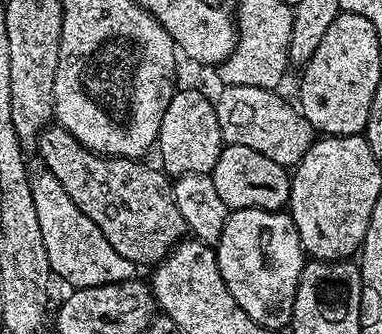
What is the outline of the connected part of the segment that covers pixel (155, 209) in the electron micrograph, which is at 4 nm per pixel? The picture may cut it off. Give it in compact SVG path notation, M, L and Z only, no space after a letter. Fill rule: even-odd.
M133 168L133 200L121 206L95 204L82 206L80 210L93 220L93 224L97 224L97 228L104 234L105 240L109 242L114 252L120 253L134 264L158 263L188 233L185 220L181 212L177 212L175 199L166 180L168 181L158 169L147 174L147 171Z

